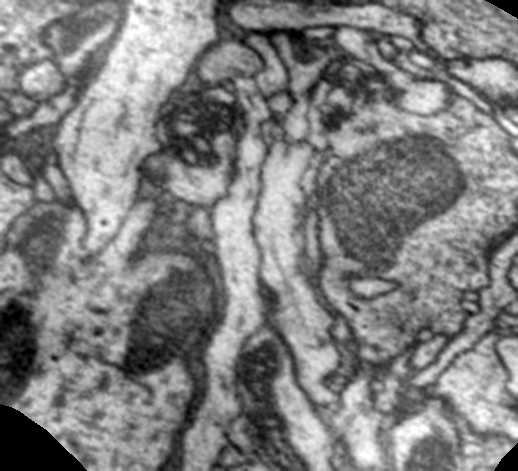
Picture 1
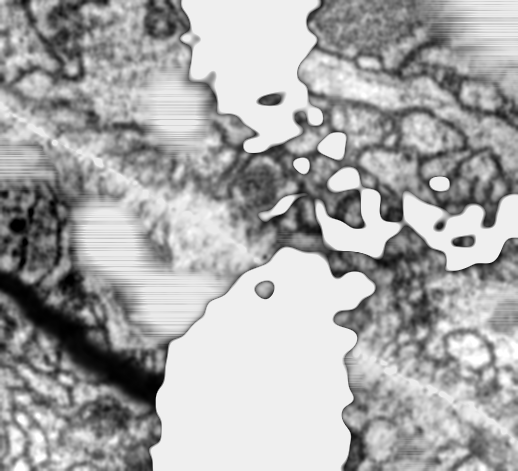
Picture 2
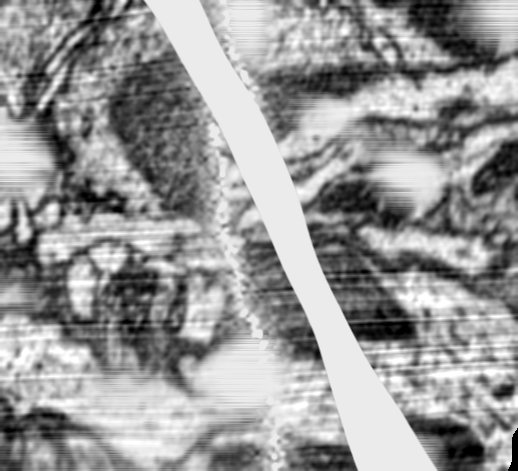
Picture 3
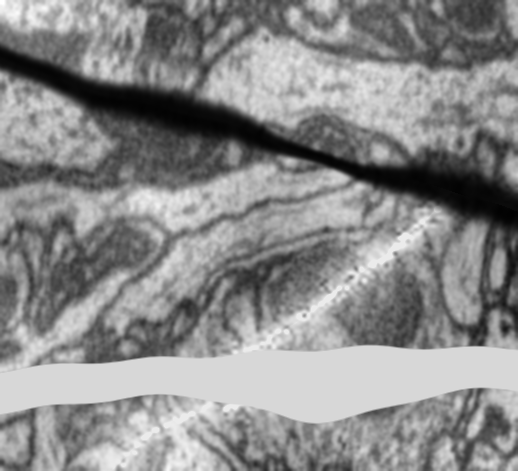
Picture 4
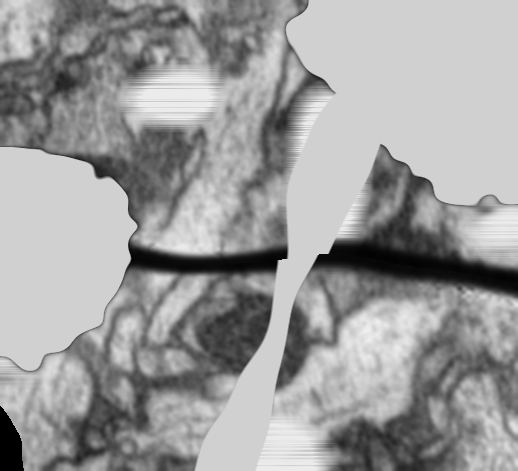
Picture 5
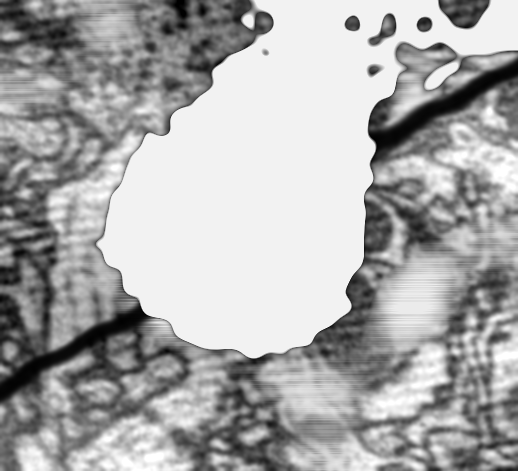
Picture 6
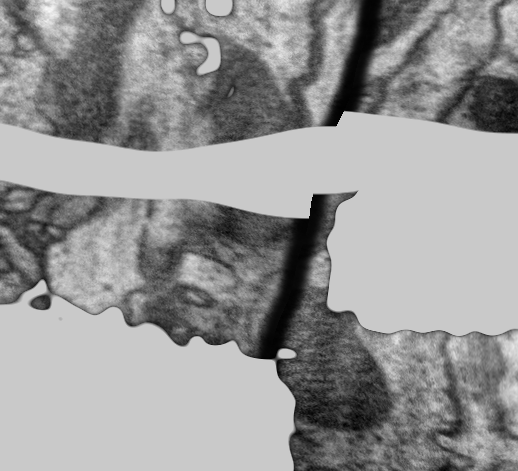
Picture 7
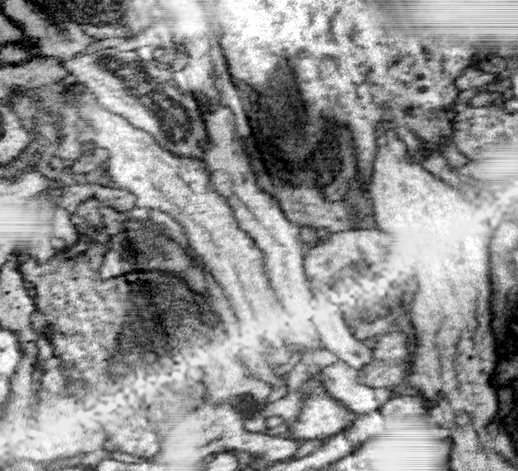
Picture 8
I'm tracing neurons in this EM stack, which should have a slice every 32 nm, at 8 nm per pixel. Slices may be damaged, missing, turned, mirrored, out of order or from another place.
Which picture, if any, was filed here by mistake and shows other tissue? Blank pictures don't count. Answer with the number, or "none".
2

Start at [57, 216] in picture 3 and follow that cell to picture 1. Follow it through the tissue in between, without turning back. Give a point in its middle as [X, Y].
[321, 36]

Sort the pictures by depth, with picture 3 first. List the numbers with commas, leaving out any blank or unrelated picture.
3, 7, 1, 4, 8, 5, 6

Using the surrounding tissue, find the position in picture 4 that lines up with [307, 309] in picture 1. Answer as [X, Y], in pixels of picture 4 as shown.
[200, 269]

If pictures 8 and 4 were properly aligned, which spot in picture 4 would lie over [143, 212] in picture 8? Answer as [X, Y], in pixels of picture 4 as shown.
[204, 296]

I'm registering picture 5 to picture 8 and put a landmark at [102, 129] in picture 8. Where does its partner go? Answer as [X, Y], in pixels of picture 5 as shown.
[264, 59]

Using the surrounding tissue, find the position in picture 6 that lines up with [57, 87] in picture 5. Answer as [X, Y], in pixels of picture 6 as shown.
[453, 326]

